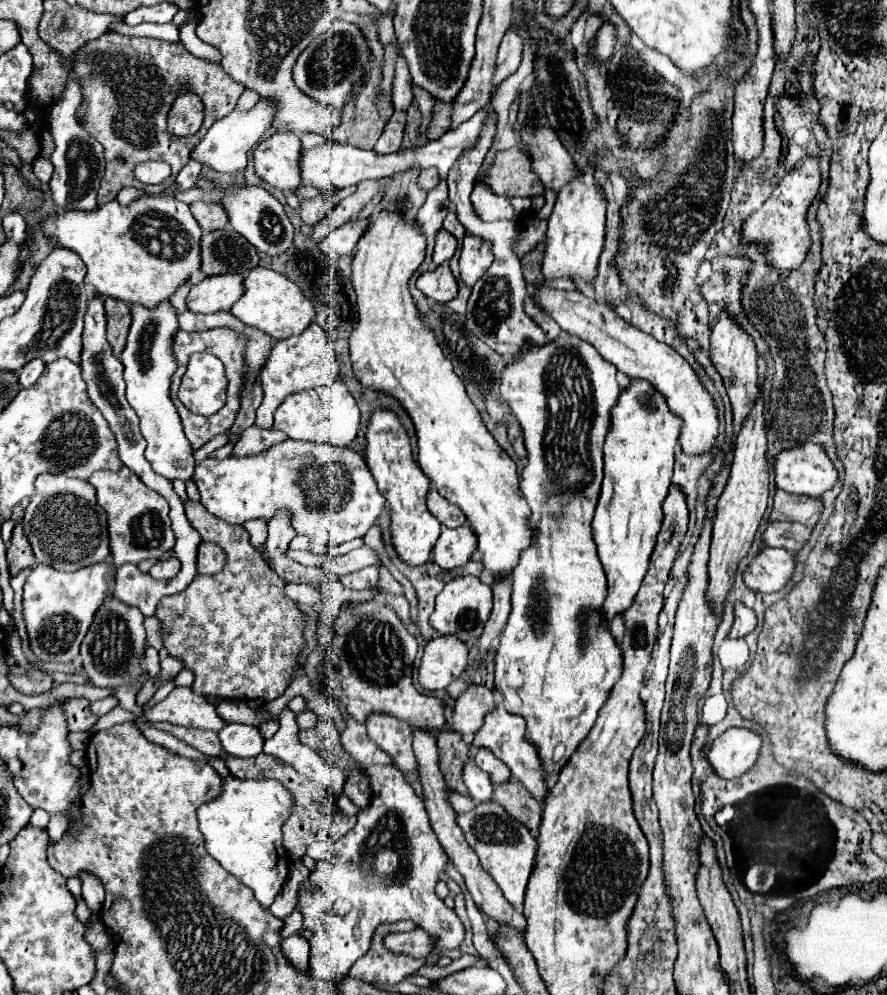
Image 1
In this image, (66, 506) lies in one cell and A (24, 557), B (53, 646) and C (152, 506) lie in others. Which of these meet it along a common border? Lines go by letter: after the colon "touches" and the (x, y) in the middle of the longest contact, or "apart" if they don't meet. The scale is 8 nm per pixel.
A: touches (29, 543)
B: touches (68, 571)
C: touches (104, 513)

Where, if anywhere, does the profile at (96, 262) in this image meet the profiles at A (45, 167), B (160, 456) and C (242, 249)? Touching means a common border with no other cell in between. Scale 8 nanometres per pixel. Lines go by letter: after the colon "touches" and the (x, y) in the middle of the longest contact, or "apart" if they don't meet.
A: apart
B: touches (148, 306)
C: touches (200, 254)

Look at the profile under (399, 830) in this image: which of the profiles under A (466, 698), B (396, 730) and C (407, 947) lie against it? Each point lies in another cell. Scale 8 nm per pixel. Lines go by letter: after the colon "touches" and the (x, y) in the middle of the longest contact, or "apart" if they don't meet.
A: apart
B: touches (398, 768)
C: touches (432, 937)

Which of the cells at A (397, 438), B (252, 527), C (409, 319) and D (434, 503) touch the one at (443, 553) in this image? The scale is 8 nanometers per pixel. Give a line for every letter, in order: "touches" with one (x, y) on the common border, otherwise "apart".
A: touches (435, 542)
B: apart
C: touches (474, 533)
D: touches (453, 528)

